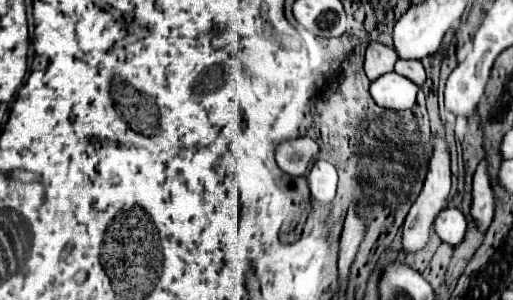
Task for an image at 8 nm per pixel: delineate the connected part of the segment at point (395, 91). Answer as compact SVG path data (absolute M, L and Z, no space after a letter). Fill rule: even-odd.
M391 72L385 76L379 76L375 82L371 82L371 96L373 100L391 110L407 110L415 104L417 96L417 84L413 84L409 78Z

